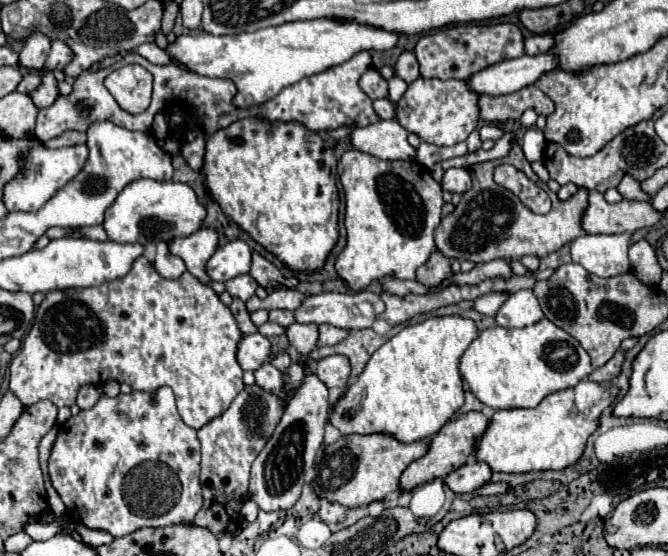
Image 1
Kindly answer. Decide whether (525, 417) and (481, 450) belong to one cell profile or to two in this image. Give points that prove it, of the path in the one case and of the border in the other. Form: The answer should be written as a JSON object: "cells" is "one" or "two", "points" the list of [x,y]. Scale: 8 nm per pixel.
{"cells":"one","points":[[501,432]]}

